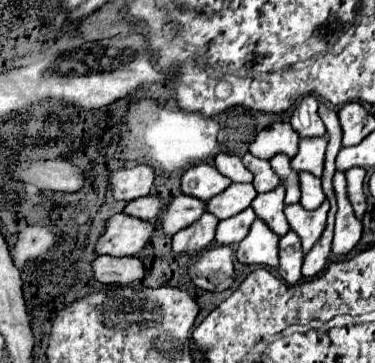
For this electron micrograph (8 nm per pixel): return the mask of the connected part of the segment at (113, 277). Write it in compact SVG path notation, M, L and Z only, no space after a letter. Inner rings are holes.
M97 256L93 262L95 278L103 284L121 284L127 286L135 280L143 280L149 274L149 268L143 258L137 256Z

